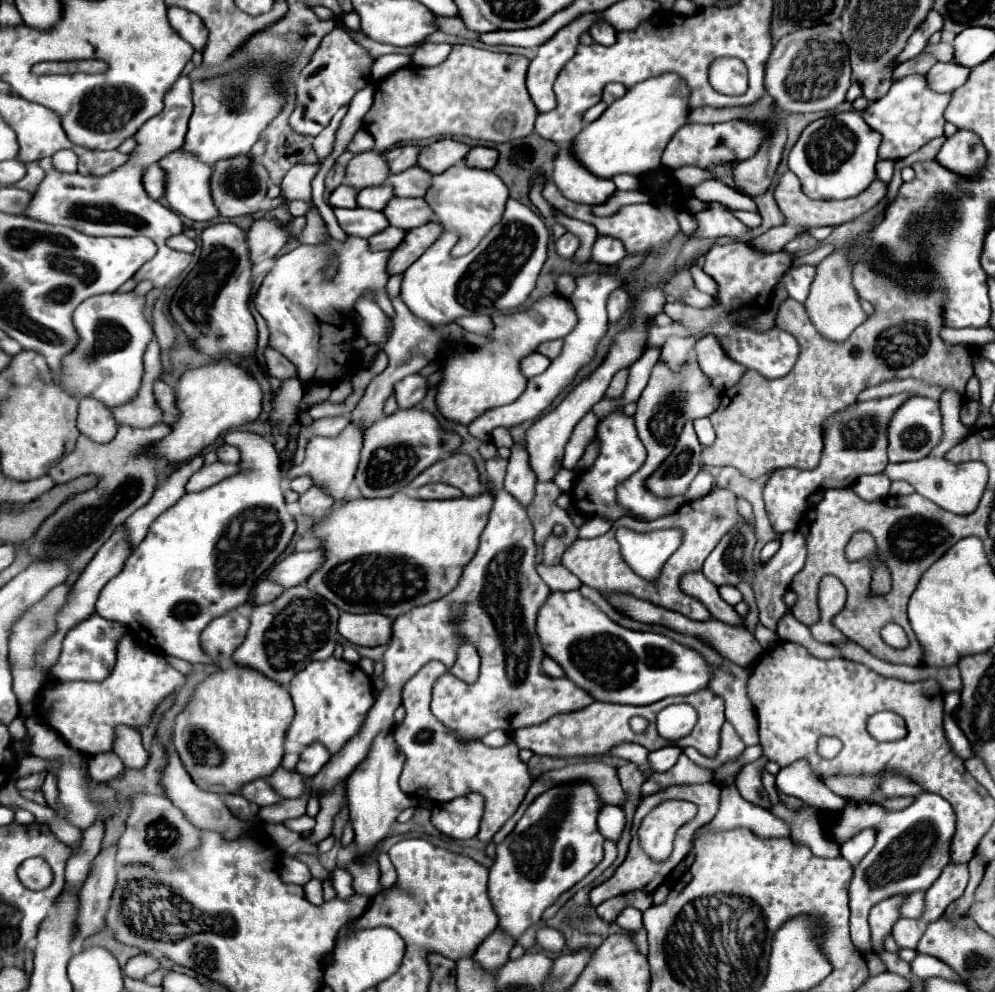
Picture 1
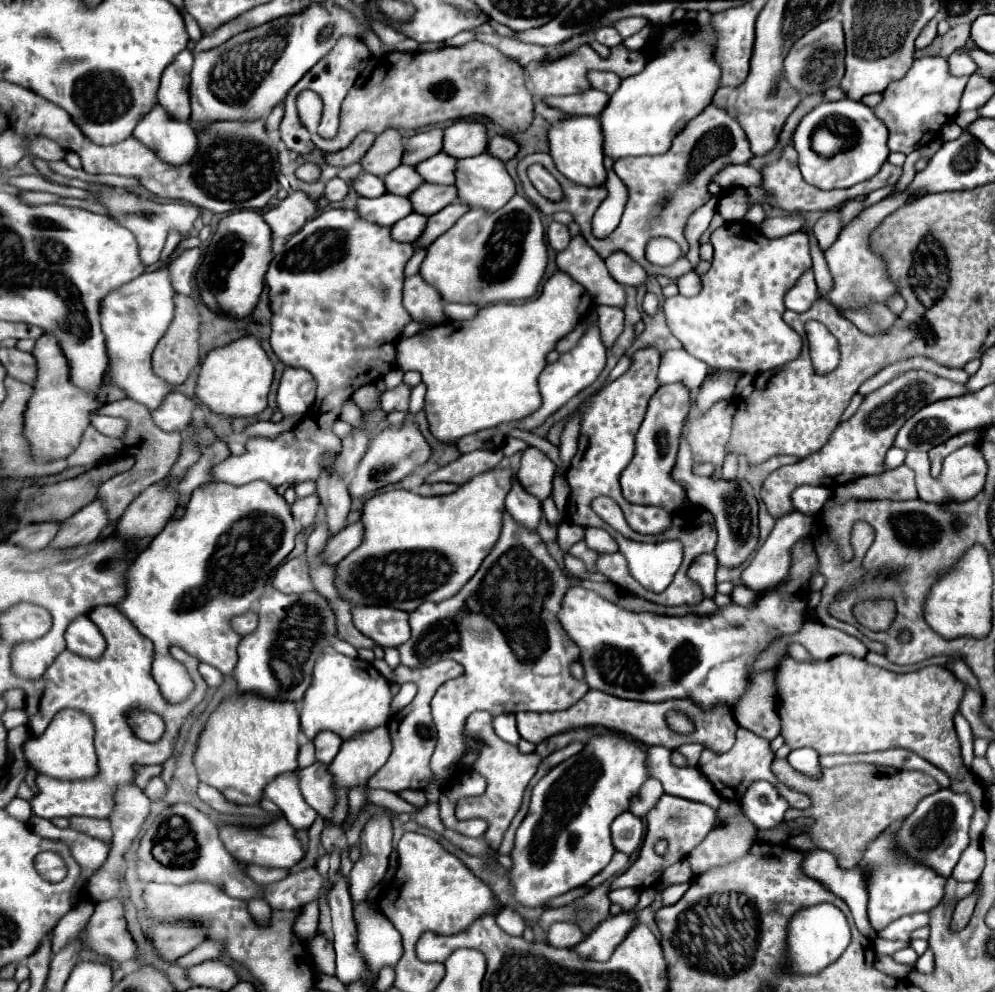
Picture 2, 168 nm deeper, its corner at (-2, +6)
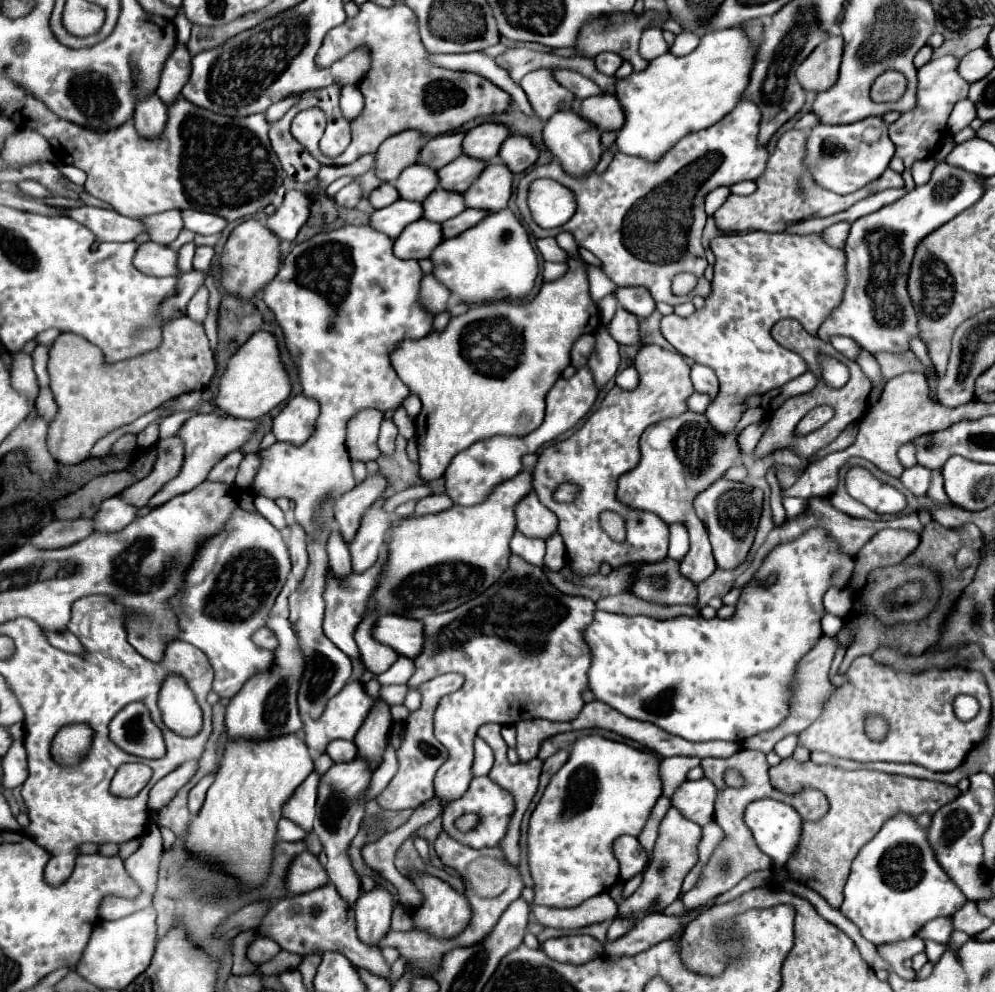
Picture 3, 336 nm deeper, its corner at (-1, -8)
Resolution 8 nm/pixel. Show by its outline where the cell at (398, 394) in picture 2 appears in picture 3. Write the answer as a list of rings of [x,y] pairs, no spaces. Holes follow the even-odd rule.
[[[383,419],[381,423],[381,433],[379,433],[379,451],[385,453],[385,455],[391,455],[393,449],[395,449],[395,437],[397,437],[397,427],[393,423],[393,419]]]

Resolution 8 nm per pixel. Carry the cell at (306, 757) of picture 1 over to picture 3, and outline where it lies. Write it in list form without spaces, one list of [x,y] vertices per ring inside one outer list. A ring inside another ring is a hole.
[[[331,741],[327,745],[327,751],[325,751],[335,763],[343,763],[343,761],[351,761],[355,759],[355,743],[353,741]]]

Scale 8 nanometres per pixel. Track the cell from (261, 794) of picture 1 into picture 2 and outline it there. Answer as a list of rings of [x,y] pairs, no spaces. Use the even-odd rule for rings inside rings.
[[[290,771],[272,779],[266,785],[264,795],[280,807],[280,811],[294,829],[308,829],[318,817],[318,813],[312,807],[308,807],[300,793],[298,771]]]

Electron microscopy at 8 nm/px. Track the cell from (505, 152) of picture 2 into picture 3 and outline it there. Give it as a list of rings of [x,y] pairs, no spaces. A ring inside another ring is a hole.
[[[509,137],[499,149],[499,161],[507,165],[511,173],[523,173],[537,161],[537,149],[533,147],[533,141],[527,137]]]

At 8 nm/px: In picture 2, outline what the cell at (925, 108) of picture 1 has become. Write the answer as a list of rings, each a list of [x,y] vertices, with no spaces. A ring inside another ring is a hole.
[[[920,57],[914,61],[904,79],[892,81],[892,85],[888,85],[888,89],[884,91],[882,103],[874,109],[876,117],[882,119],[890,131],[890,151],[908,155],[920,145],[928,145],[928,141],[934,141],[942,125],[958,113],[966,81],[968,77],[954,77],[950,73],[948,61],[944,57]]]

